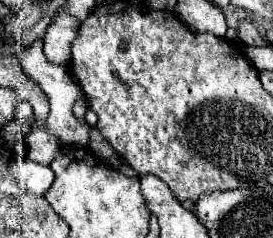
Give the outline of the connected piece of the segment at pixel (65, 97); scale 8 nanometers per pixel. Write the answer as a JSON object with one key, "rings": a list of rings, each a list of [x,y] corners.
{"rings":[[[38,39],[30,49],[20,51],[20,65],[24,69],[24,73],[40,85],[40,89],[46,93],[48,101],[50,101],[50,115],[46,121],[46,127],[50,129],[50,133],[62,137],[62,141],[70,147],[88,147],[90,149],[90,125],[88,123],[80,123],[74,119],[72,115],[72,107],[78,99],[82,99],[82,89],[78,87],[78,83],[74,81],[72,73],[68,71],[68,67],[60,67],[60,65],[50,65],[46,61],[46,57],[42,57],[42,41]]]}

